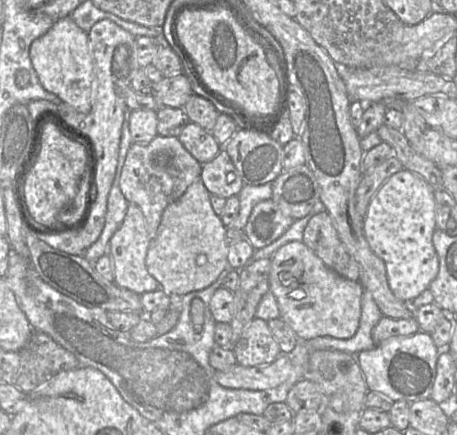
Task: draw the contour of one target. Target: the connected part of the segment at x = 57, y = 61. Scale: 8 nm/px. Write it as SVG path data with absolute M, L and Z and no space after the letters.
M68 16L58 19L41 37L34 40L29 57L42 87L76 111L86 113L93 106L94 67L88 34Z

